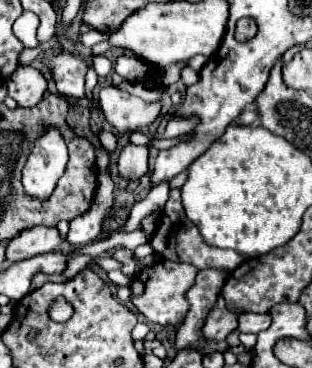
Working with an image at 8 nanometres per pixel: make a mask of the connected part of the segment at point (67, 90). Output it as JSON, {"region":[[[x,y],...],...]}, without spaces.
{"region":[[[62,52],[52,56],[46,66],[52,68],[52,76],[58,82],[58,94],[64,98],[80,100],[84,98],[84,76],[86,76],[86,62],[78,56]]]}

